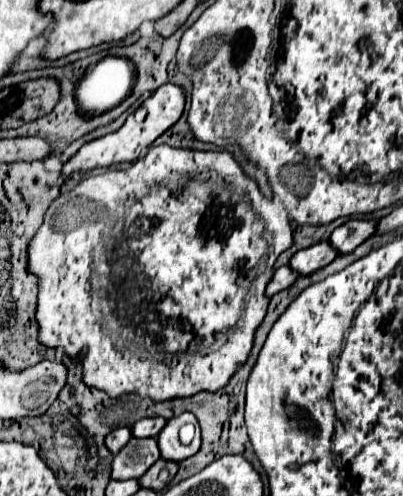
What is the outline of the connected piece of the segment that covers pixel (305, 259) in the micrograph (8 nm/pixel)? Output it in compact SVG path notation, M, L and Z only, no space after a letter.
M321 241L321 243L307 247L307 249L297 251L291 257L289 267L293 267L293 271L299 275L309 275L309 273L329 265L335 257L337 257L337 251L333 251L333 247L327 241Z

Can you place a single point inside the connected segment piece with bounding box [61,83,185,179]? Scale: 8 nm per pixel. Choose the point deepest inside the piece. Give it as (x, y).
(164, 107)

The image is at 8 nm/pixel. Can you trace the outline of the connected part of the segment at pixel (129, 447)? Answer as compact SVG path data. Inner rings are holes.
M133 437L113 459L111 479L139 479L157 459L161 457L157 439L137 439Z

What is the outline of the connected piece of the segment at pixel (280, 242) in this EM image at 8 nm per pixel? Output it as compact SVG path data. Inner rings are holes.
M157 145L127 171L107 171L103 175L83 179L75 189L57 197L45 213L45 221L29 247L29 271L39 277L37 323L41 325L41 343L47 347L61 347L71 357L87 351L83 357L83 381L107 391L111 397L119 397L125 391L137 391L141 395L149 391L153 393L153 399L161 401L171 397L189 397L203 389L217 391L229 381L233 369L237 369L251 351L255 329L261 323L269 301L265 297L265 285L273 273L273 263L281 251L291 247L291 243L293 231L283 203L267 199L265 205L265 197L259 193L257 183L241 173L239 163L227 149L199 151ZM255 215L259 215L265 225L267 241L261 235L261 225ZM265 257L267 269L261 265ZM101 261L111 263L109 295L115 303L115 311L125 325L141 329L151 339L163 341L165 351L161 357L165 361L153 361L155 357L129 357L127 347L122 346L117 351L111 337L103 333L101 321L91 311L93 285L87 285L91 283L95 263ZM135 265L143 267L145 275L139 275ZM165 299L173 303L173 309L163 315L161 303ZM197 337L195 353L189 353L187 345Z

